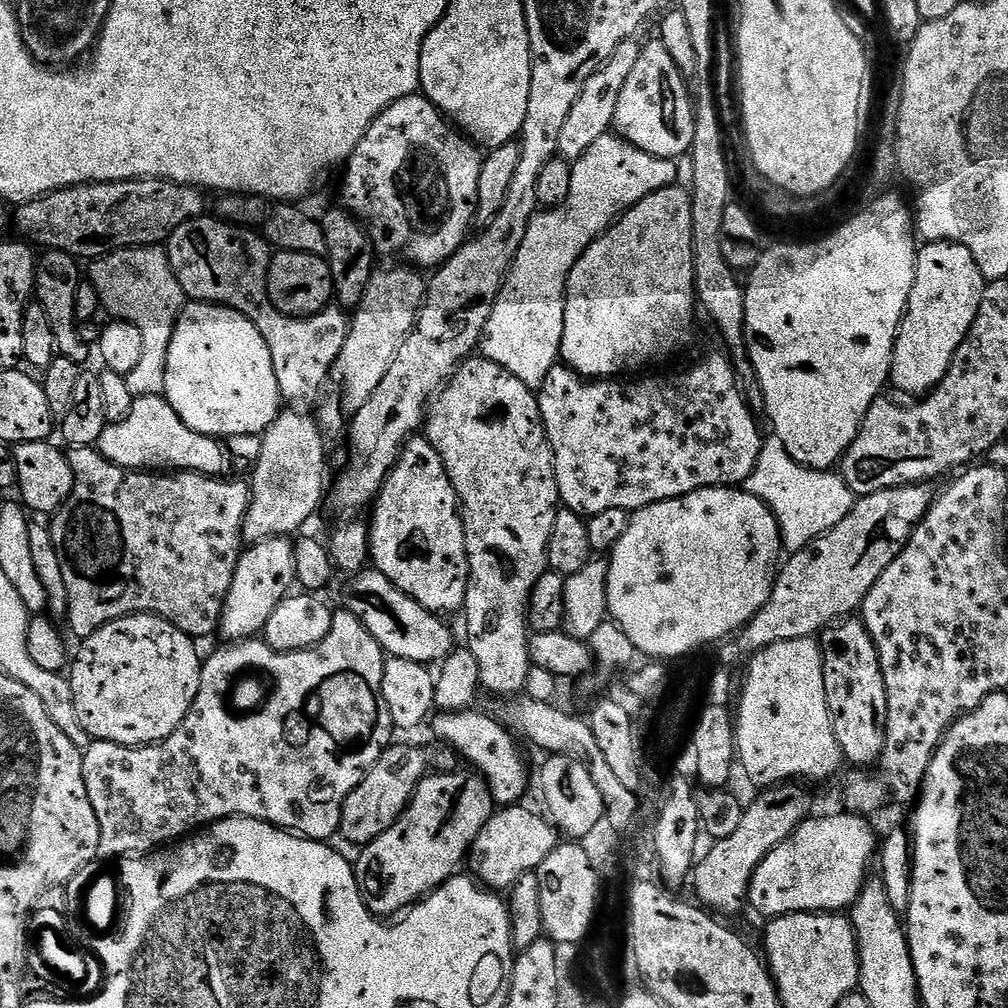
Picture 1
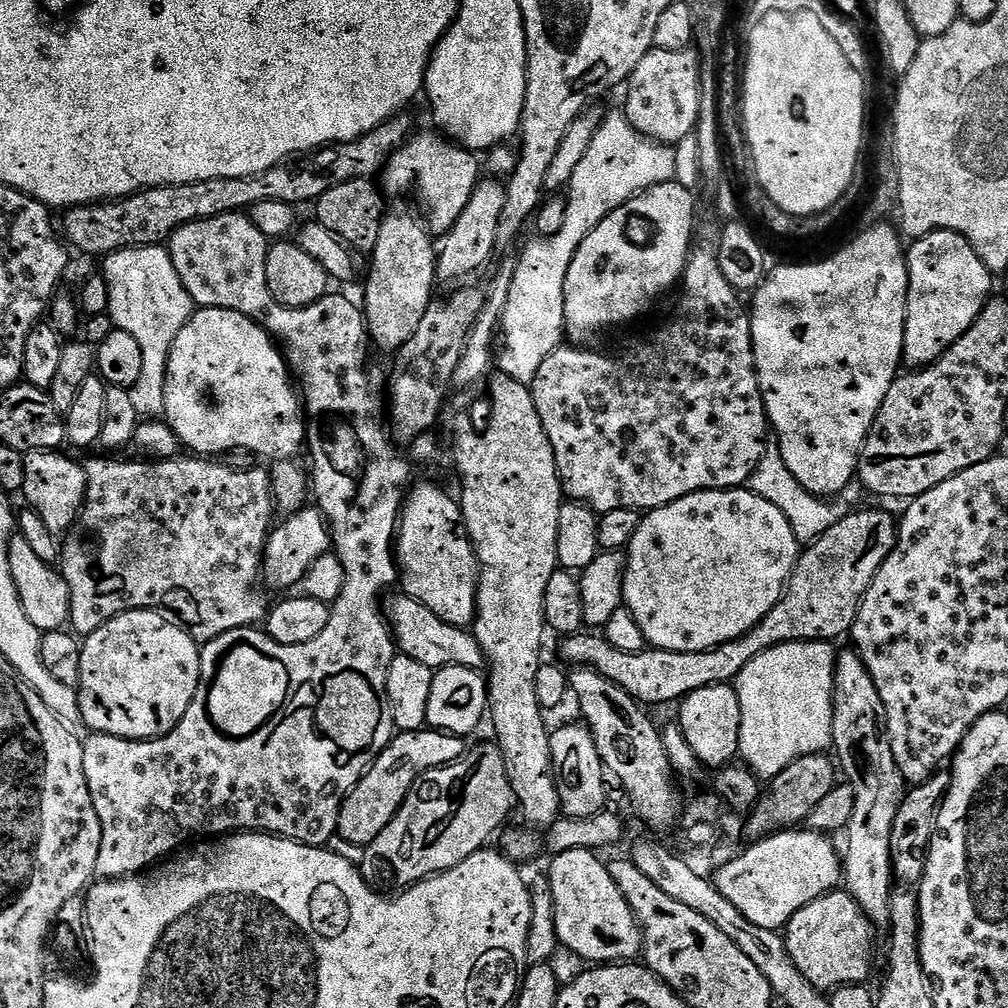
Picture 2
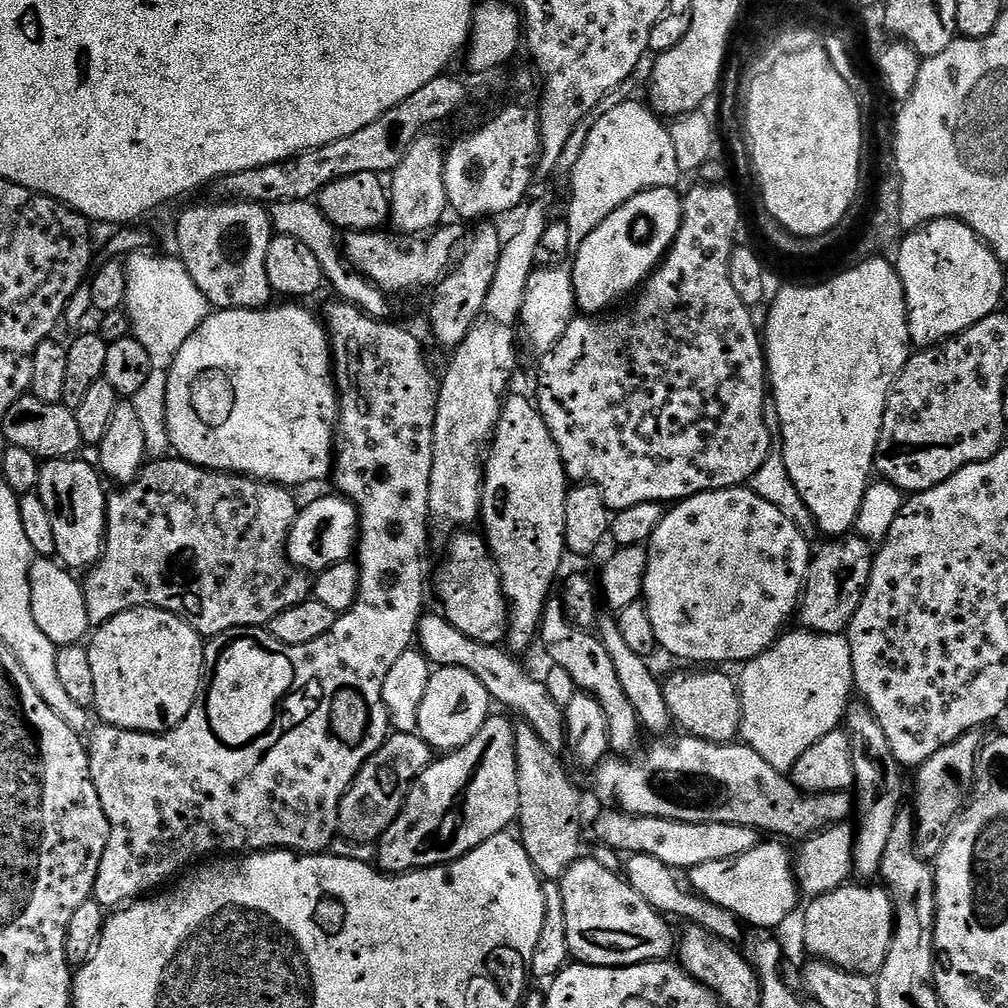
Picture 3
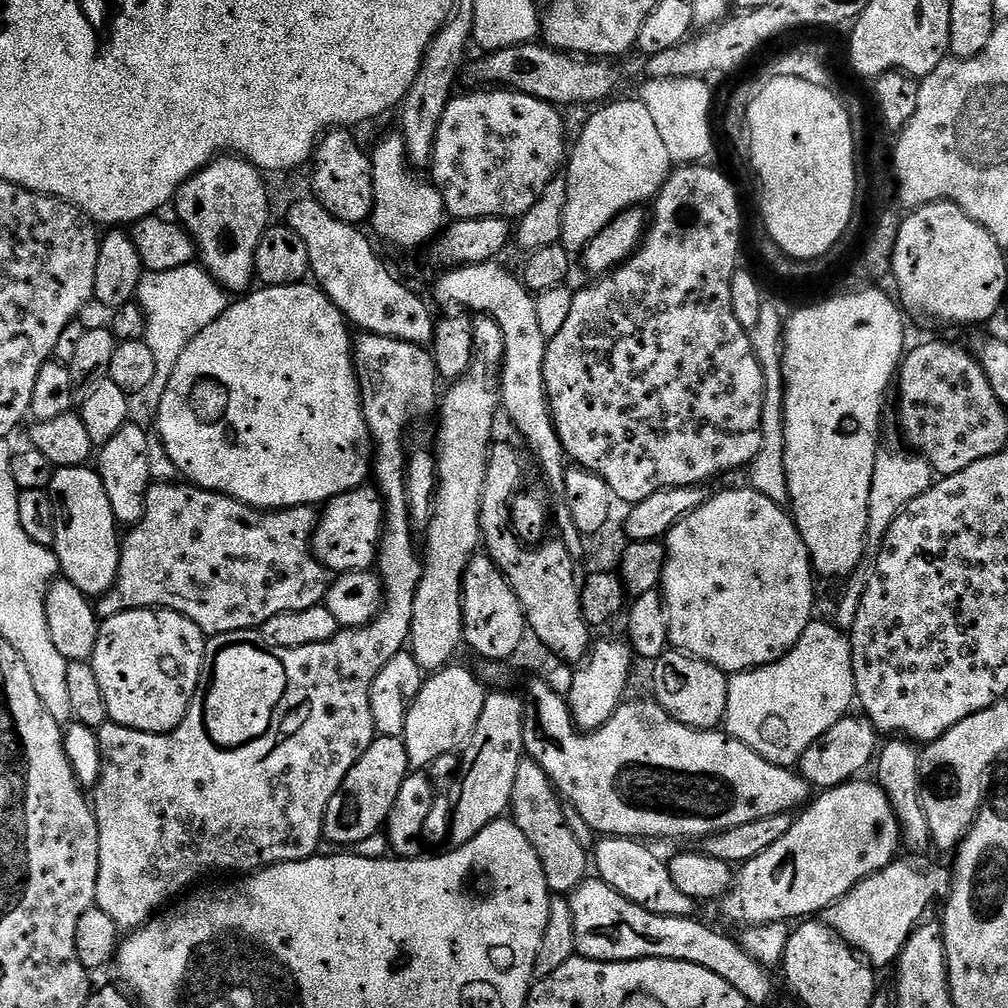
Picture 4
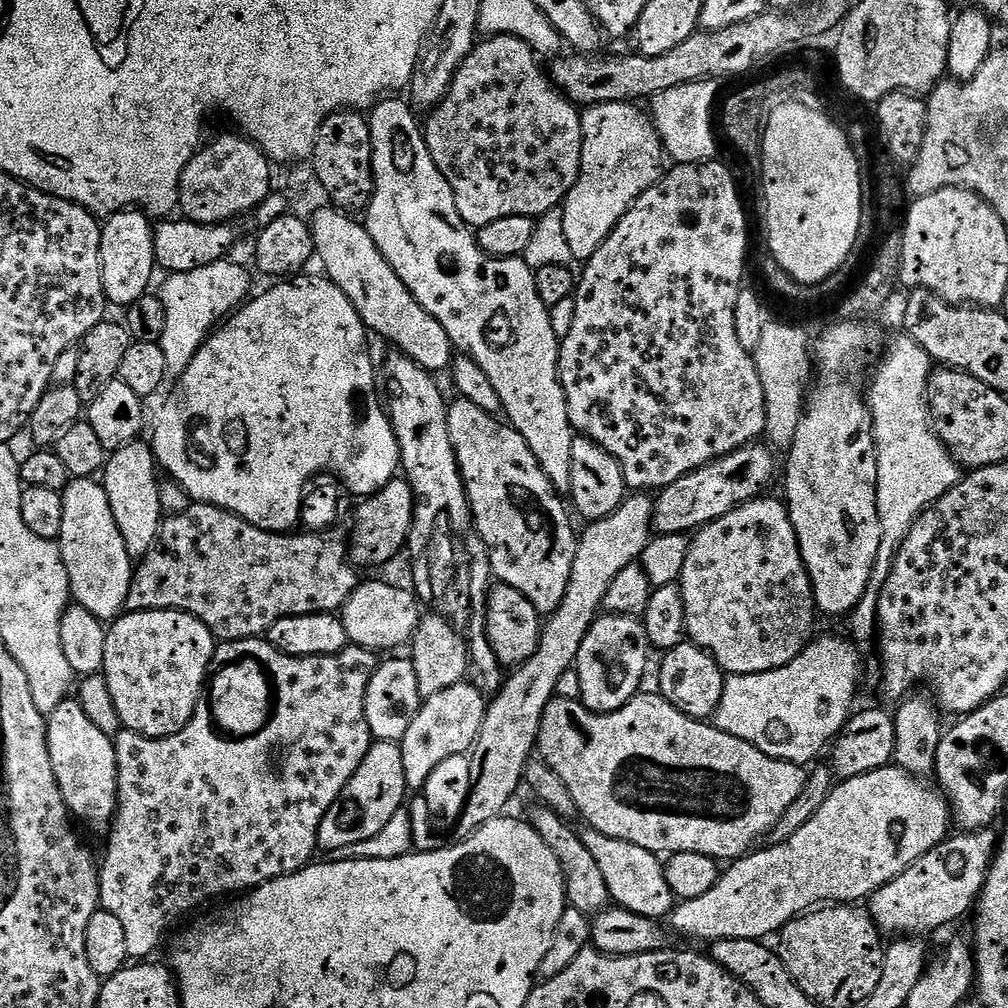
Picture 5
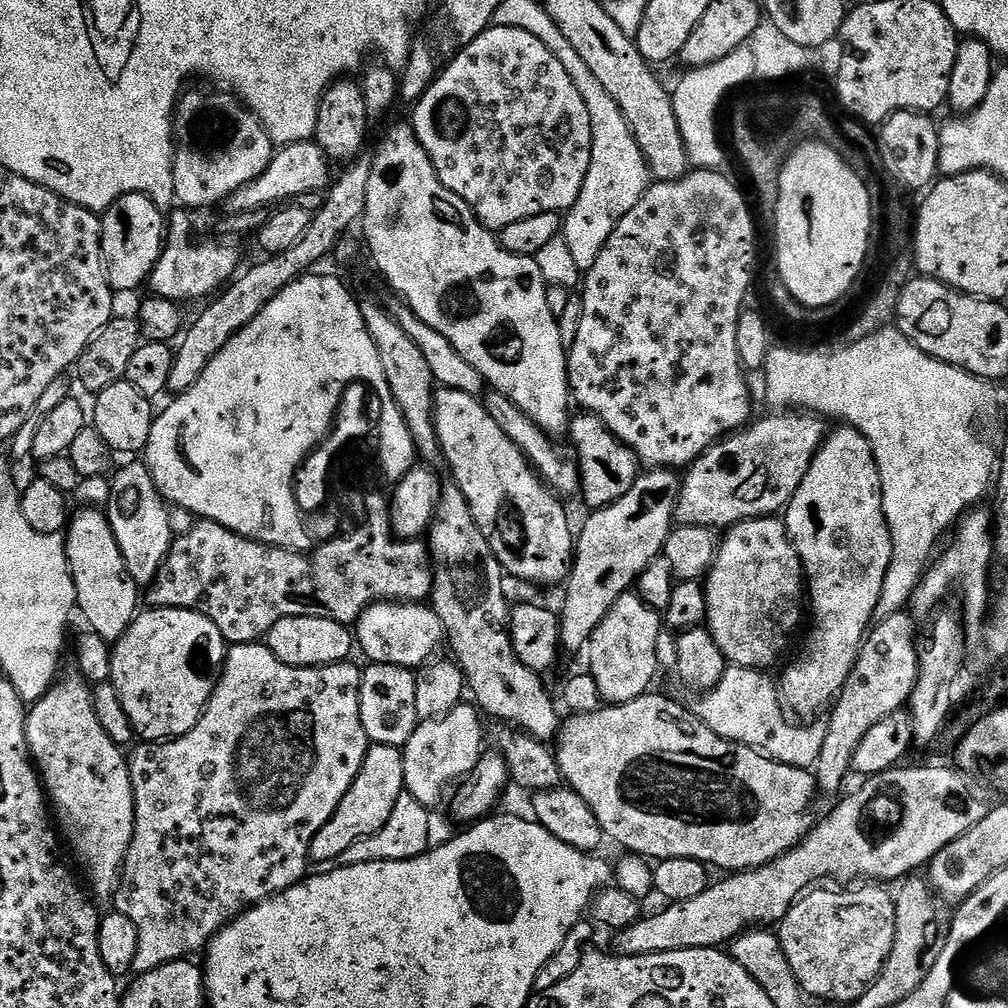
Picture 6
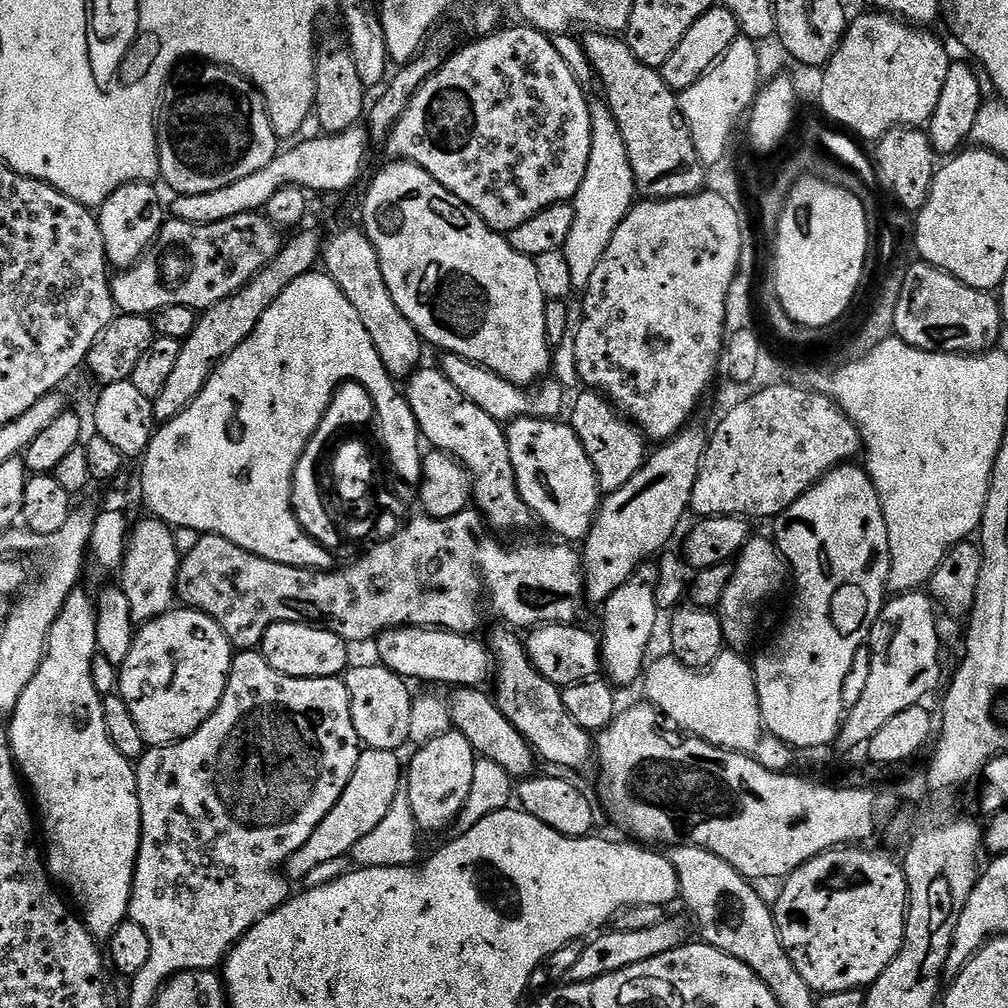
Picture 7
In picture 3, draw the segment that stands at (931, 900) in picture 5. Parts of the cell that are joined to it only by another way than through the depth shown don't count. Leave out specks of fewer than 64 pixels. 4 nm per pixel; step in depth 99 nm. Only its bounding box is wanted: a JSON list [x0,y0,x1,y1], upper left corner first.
[804,882,896,977]

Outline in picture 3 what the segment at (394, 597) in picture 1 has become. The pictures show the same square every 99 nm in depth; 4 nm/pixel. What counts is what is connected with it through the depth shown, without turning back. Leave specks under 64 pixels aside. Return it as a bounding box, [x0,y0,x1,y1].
[418,614,565,754]

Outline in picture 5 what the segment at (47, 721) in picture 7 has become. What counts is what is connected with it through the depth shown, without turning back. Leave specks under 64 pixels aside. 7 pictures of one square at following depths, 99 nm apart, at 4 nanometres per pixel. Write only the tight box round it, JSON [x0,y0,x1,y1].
[46,699,116,825]

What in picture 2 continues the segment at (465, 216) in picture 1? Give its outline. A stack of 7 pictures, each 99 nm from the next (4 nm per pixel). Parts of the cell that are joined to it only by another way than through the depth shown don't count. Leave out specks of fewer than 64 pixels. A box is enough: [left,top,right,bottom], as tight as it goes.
[382,132,482,234]

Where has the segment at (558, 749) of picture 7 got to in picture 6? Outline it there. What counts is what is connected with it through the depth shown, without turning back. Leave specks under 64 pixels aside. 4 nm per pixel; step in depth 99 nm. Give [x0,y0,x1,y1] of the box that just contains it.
[426,482,562,741]

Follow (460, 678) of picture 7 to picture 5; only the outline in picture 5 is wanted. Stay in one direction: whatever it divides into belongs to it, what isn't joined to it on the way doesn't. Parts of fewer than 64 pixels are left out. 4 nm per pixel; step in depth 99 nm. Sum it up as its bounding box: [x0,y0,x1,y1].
[338,580,421,654]

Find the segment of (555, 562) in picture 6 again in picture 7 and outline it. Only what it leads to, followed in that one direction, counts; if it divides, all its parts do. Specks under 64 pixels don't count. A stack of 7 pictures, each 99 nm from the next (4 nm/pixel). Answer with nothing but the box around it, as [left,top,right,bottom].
[406,367,534,533]

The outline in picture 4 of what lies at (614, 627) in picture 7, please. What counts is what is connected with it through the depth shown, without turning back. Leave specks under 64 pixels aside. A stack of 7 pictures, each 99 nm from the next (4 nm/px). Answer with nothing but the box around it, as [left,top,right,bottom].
[566,639,634,732]

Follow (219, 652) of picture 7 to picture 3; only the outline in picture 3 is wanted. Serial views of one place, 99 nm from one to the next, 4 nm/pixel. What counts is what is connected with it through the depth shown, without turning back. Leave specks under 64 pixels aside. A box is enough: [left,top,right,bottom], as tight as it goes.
[87,608,206,734]

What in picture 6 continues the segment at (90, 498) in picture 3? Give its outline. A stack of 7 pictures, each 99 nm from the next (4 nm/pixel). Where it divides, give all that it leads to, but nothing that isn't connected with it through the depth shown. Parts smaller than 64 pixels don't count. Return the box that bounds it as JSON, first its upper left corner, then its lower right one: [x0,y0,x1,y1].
[64,506,142,642]

